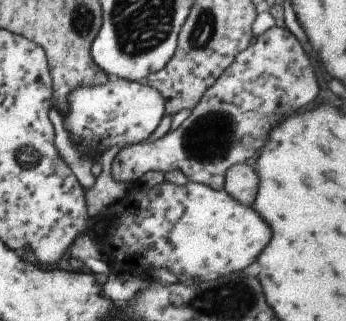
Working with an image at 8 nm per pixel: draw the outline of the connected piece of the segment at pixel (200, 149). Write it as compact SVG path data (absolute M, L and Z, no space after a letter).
M273 25L255 37L251 44L244 48L233 62L225 68L219 78L206 88L199 102L190 110L189 116L173 132L167 132L157 141L148 141L121 147L112 158L110 172L112 179L118 183L134 184L147 170L179 170L188 181L201 183L210 189L220 191L223 186L227 168L239 163L250 162L264 143L265 132L269 124L283 116L309 104L319 92L313 66L309 64L305 52L289 30Z

